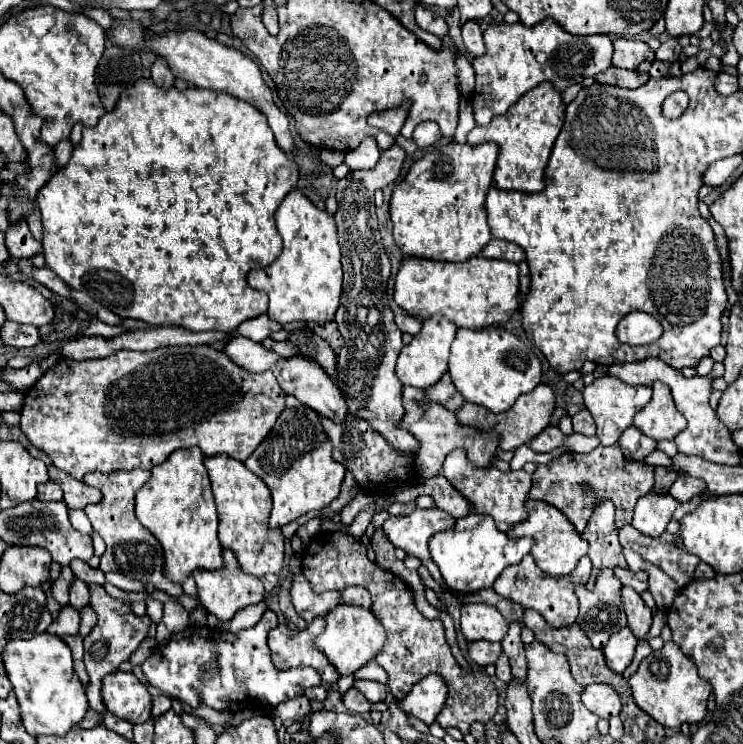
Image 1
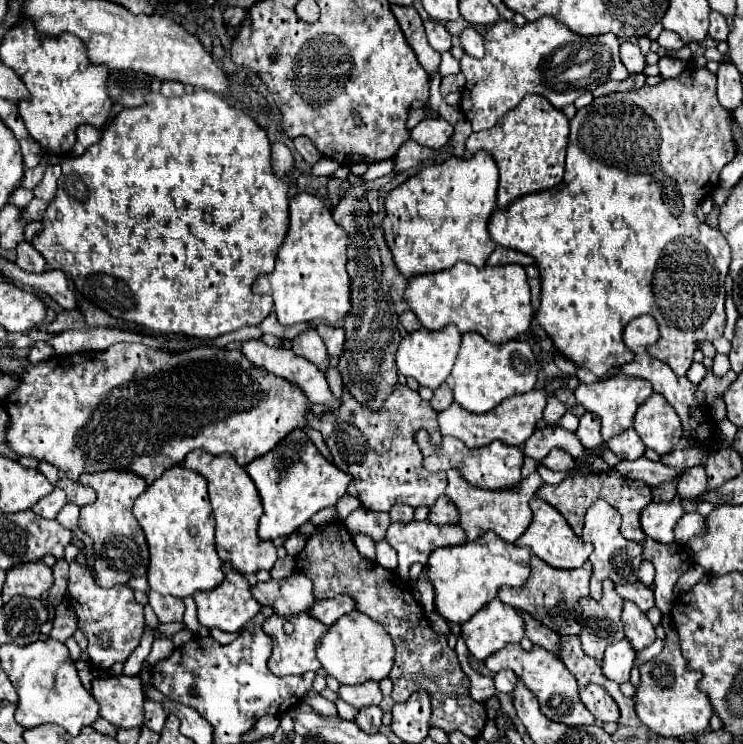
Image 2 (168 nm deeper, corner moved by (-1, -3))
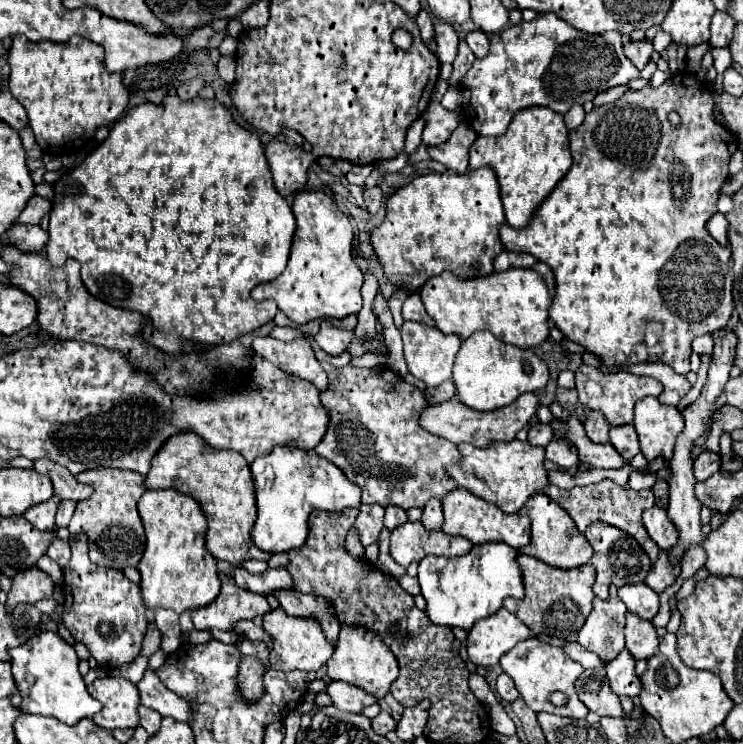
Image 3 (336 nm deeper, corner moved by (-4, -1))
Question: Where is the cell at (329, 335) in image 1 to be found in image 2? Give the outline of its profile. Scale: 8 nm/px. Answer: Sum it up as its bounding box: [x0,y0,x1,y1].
[317,325,345,357]

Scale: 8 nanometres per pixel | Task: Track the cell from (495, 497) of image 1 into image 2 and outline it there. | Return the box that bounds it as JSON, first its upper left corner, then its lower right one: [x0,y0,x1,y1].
[447,469,543,543]

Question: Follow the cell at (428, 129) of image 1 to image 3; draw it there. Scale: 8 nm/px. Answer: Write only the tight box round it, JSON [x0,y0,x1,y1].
[422,103,462,147]

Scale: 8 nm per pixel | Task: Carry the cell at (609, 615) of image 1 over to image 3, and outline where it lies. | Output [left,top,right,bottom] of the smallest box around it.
[576,585,626,661]

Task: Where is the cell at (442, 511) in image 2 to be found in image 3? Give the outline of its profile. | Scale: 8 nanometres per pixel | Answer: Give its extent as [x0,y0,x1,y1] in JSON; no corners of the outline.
[420,499,442,529]

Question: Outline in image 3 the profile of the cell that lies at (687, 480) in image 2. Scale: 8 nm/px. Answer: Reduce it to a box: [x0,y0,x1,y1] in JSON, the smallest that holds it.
[694,451,722,481]

